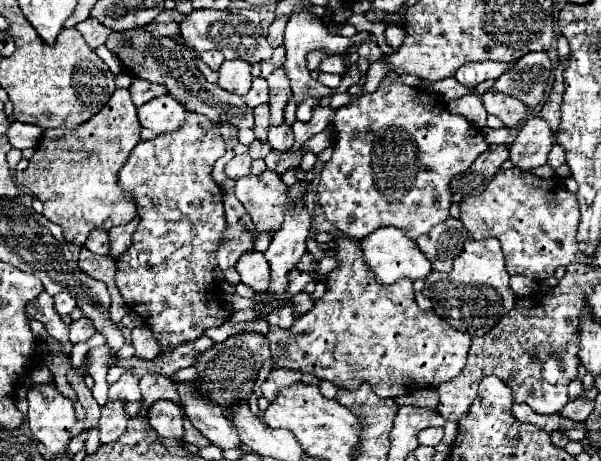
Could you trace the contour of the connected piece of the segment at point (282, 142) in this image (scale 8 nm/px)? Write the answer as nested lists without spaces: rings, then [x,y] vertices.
[[[281,124],[281,126],[273,126],[269,130],[269,144],[273,150],[279,150],[279,152],[285,152],[293,146],[293,130],[291,126],[287,124]]]

